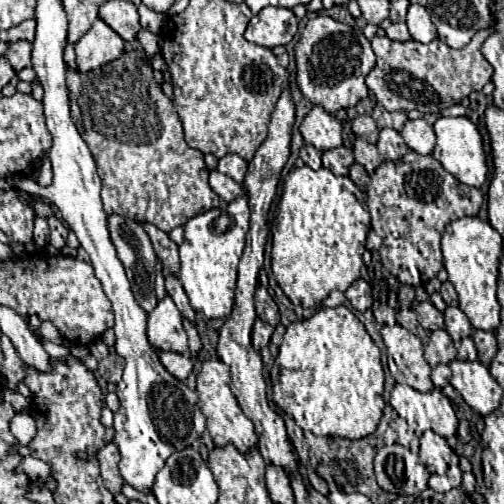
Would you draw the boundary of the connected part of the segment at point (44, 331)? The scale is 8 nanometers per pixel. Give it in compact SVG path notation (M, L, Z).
M43 321L43 323L39 325L39 335L45 337L45 339L49 339L49 341L53 341L53 343L61 343L61 341L63 341L63 337L59 335L57 327L55 327L51 321Z

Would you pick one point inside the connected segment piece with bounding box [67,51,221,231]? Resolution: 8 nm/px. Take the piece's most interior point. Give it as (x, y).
(150, 175)

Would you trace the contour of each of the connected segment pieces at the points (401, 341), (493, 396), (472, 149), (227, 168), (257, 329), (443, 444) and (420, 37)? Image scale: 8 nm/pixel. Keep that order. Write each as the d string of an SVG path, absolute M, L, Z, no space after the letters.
M401 325L383 327L383 341L387 345L388 368L397 383L409 385L417 391L431 391L431 367L423 359L423 343Z
M451 361L451 385L461 393L465 403L479 415L489 415L503 401L503 389L479 361Z
M439 117L435 121L435 135L437 135L437 145L433 151L433 157L441 161L441 165L453 173L461 183L481 187L487 179L489 167L487 167L487 157L485 157L485 145L479 129L467 119L467 117Z
M229 153L229 155L225 155L225 157L219 159L217 171L221 171L223 175L235 179L237 183L243 183L243 177L245 177L245 173L247 173L247 161L241 159L239 155Z
M261 319L255 321L253 325L253 333L251 333L251 339L253 339L253 347L259 351L261 347L265 347L271 339L271 333L273 333L273 327Z
M425 431L421 437L421 449L419 449L419 463L429 471L429 473L439 473L443 475L447 471L449 459L451 459L451 449L447 441L433 431Z
M411 5L407 13L407 27L415 41L431 43L437 39L437 27L431 23L431 17L423 5Z

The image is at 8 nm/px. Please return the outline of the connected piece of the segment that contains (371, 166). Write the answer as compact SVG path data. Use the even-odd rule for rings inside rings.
M359 137L359 139L355 141L355 145L353 145L353 153L355 153L355 161L361 163L369 175L383 163L383 159L381 159L377 147L371 145L371 143L367 143L367 141L361 139L361 137Z

